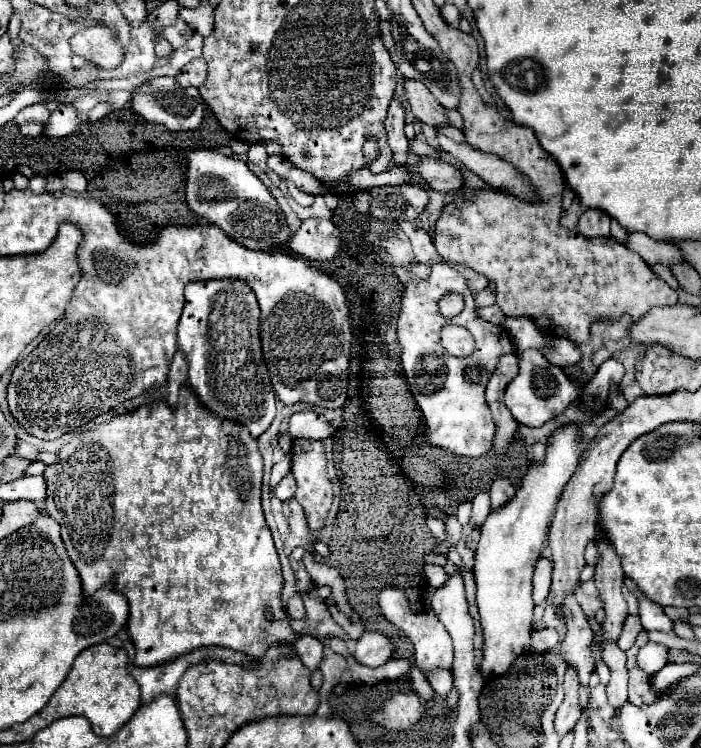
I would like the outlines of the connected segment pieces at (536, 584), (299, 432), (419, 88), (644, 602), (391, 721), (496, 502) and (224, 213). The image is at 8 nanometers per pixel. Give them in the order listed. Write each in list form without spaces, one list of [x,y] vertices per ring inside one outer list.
[[[539,559],[535,565],[535,577],[533,577],[533,601],[535,605],[543,603],[549,595],[549,581],[551,581],[551,561]]]
[[[299,411],[291,415],[289,433],[291,437],[305,437],[305,439],[327,439],[337,433],[339,427],[331,425],[323,415],[317,411]]]
[[[405,79],[405,99],[407,99],[407,109],[425,125],[431,127],[443,127],[449,125],[447,119],[447,109],[439,105],[439,101],[429,93],[429,89],[421,81]]]
[[[625,577],[625,585],[627,585],[627,589],[631,589],[631,593],[639,601],[639,619],[641,619],[641,625],[647,631],[655,629],[655,631],[667,631],[667,633],[671,633],[673,631],[673,621],[663,613],[661,605],[649,601],[643,593],[639,593],[637,585],[629,577]]]
[[[397,693],[385,703],[383,711],[375,711],[371,713],[371,717],[387,731],[397,731],[397,729],[409,729],[411,725],[415,725],[421,713],[423,713],[423,705],[419,697]]]
[[[505,475],[497,477],[493,481],[493,485],[491,485],[491,491],[489,491],[489,495],[491,495],[491,509],[501,509],[501,505],[505,505],[507,501],[513,499],[513,493],[515,493],[515,489],[513,489],[511,481]]]
[[[211,149],[189,151],[187,159],[187,203],[197,215],[221,227],[233,241],[245,245],[247,249],[267,251],[273,245],[283,245],[291,237],[279,203],[261,179],[247,167],[247,163]]]

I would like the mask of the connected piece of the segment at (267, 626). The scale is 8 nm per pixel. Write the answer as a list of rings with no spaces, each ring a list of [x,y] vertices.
[[[183,383],[175,409],[171,409],[167,401],[153,399],[151,403],[145,403],[135,411],[123,413],[107,423],[89,427],[73,435],[73,439],[67,445],[63,445],[63,449],[59,451],[59,461],[47,465],[43,477],[47,483],[45,511],[61,527],[63,543],[67,547],[69,559],[73,561],[73,565],[81,575],[85,595],[93,595],[105,583],[115,579],[115,589],[121,591],[129,601],[127,629],[137,647],[137,657],[139,657],[135,659],[135,665],[155,667],[203,645],[221,645],[233,651],[243,651],[251,659],[259,659],[275,643],[291,645],[297,641],[297,637],[293,637],[293,629],[289,625],[285,609],[281,607],[281,587],[283,587],[281,563],[261,509],[263,459],[257,447],[257,439],[251,437],[247,429],[241,429],[241,425],[233,425],[233,421],[221,421],[213,417],[213,413],[209,413],[209,409],[205,409],[205,405],[201,405],[201,401],[193,397],[193,389],[189,389],[189,383]]]

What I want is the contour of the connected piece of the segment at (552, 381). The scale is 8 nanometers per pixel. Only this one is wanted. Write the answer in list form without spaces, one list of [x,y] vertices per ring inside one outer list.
[[[525,349],[519,355],[519,375],[513,379],[513,383],[509,383],[505,391],[505,405],[519,425],[541,427],[549,419],[561,415],[579,397],[579,389],[575,389],[561,367],[551,365],[537,349]]]

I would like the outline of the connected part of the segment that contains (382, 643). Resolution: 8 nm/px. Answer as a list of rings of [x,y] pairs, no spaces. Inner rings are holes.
[[[365,631],[363,637],[357,641],[357,649],[353,657],[361,665],[379,667],[379,665],[385,665],[393,657],[393,651],[395,647],[391,645],[389,637],[385,637],[379,631]]]

